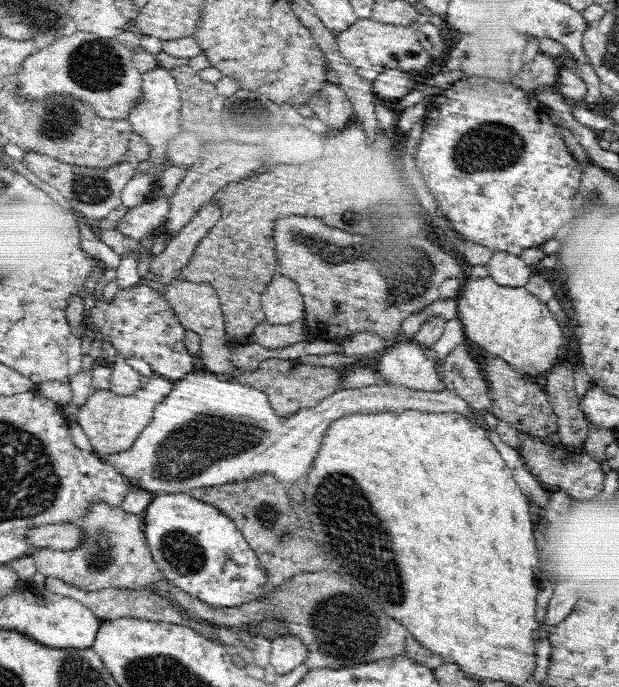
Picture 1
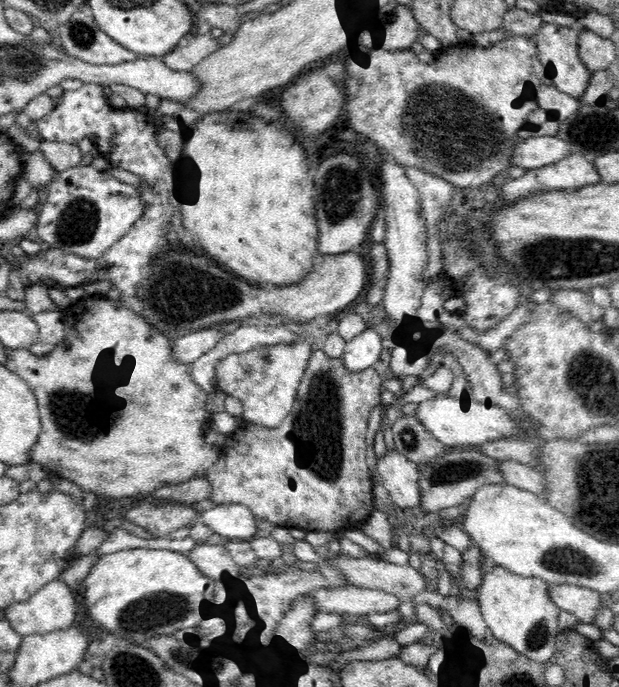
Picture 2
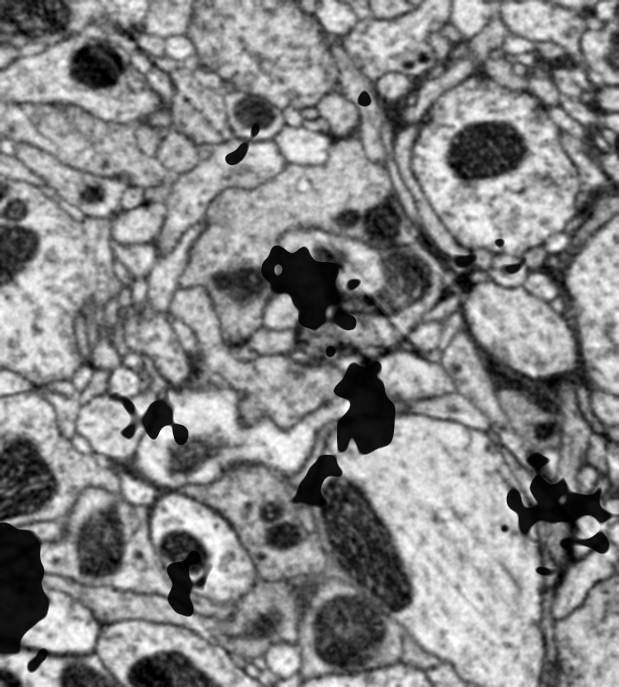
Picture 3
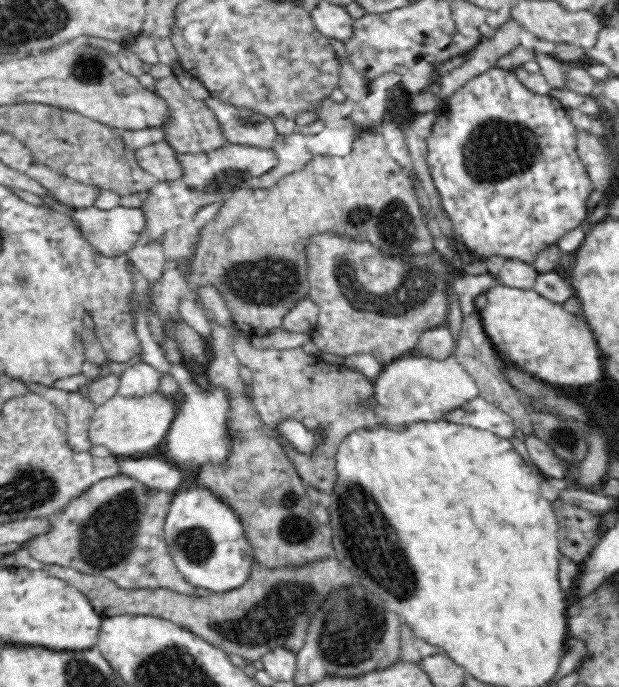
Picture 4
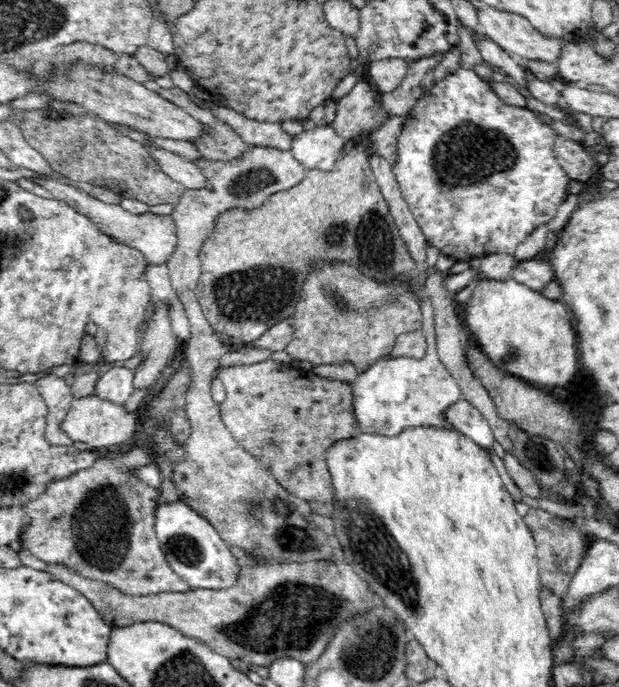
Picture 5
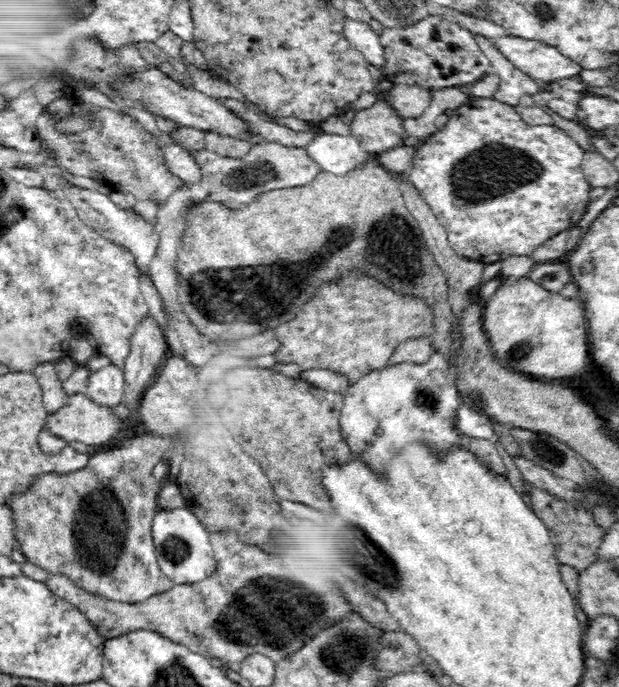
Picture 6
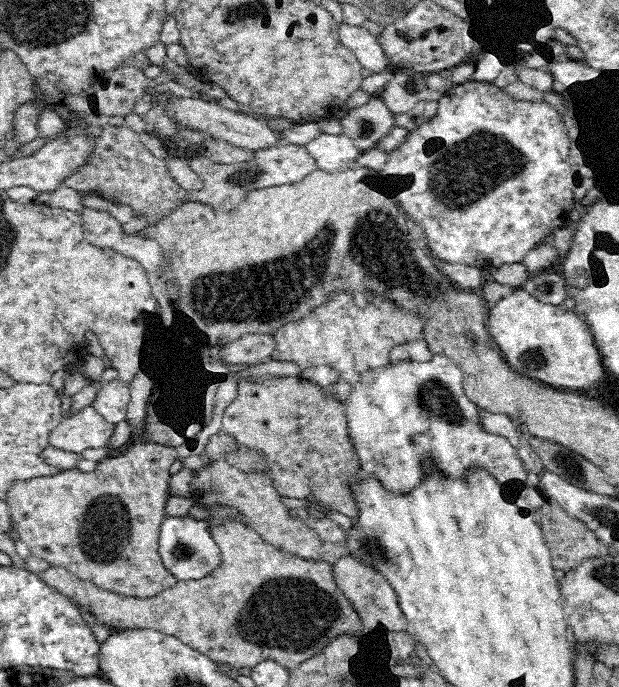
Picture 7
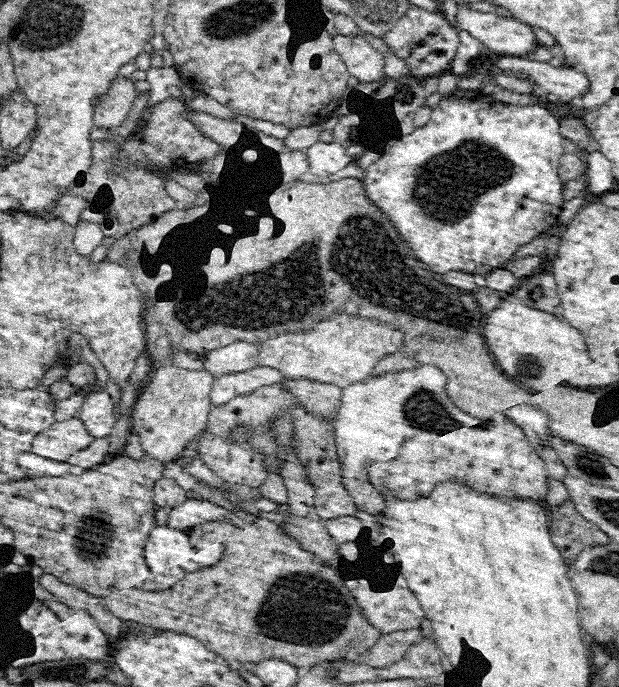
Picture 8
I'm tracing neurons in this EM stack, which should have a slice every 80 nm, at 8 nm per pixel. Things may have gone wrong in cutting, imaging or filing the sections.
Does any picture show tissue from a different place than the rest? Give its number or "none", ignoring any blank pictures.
2

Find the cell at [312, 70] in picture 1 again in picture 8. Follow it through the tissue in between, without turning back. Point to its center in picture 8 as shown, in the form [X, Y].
[263, 56]

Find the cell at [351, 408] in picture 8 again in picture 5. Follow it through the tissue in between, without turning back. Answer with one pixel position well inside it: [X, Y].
[395, 392]

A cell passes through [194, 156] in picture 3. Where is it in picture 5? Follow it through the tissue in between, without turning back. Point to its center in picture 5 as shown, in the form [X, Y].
[185, 171]

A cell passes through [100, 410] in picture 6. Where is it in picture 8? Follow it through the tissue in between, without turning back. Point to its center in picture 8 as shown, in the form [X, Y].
[65, 438]

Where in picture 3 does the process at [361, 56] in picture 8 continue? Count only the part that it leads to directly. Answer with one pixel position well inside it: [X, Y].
[336, 17]

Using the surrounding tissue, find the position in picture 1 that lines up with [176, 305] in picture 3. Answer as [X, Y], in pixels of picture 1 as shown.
[176, 305]

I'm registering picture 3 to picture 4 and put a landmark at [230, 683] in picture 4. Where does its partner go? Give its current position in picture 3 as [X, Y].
[229, 684]

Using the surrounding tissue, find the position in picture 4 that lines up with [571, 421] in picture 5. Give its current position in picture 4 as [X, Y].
[605, 415]

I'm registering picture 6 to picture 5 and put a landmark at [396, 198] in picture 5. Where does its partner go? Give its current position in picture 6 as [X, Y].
[421, 203]

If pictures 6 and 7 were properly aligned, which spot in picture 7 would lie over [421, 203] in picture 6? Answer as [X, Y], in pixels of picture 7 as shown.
[406, 198]

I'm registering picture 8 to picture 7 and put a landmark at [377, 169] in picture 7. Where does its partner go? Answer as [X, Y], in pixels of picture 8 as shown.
[366, 175]

